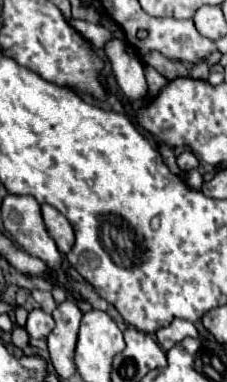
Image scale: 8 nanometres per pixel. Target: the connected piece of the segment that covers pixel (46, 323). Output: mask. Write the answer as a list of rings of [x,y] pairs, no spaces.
[[[33,309],[29,313],[25,329],[33,339],[43,339],[43,337],[47,337],[51,333],[53,325],[55,325],[55,321],[53,321],[53,317],[49,313],[45,313],[43,309]]]

